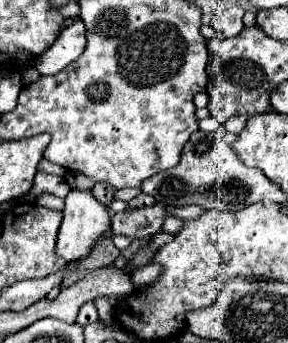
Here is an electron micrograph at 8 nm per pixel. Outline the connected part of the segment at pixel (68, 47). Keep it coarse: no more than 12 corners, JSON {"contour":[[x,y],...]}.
{"contour":[[75,21],[37,59],[41,75],[55,75],[85,51],[85,25]]}

